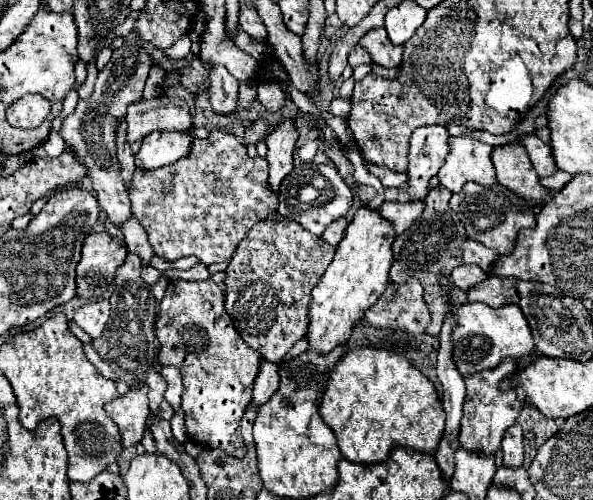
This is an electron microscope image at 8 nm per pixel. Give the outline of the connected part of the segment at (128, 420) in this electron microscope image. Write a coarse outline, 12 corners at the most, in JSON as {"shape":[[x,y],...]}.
{"shape":[[146,388],[106,404],[124,448],[142,440],[150,412]]}

